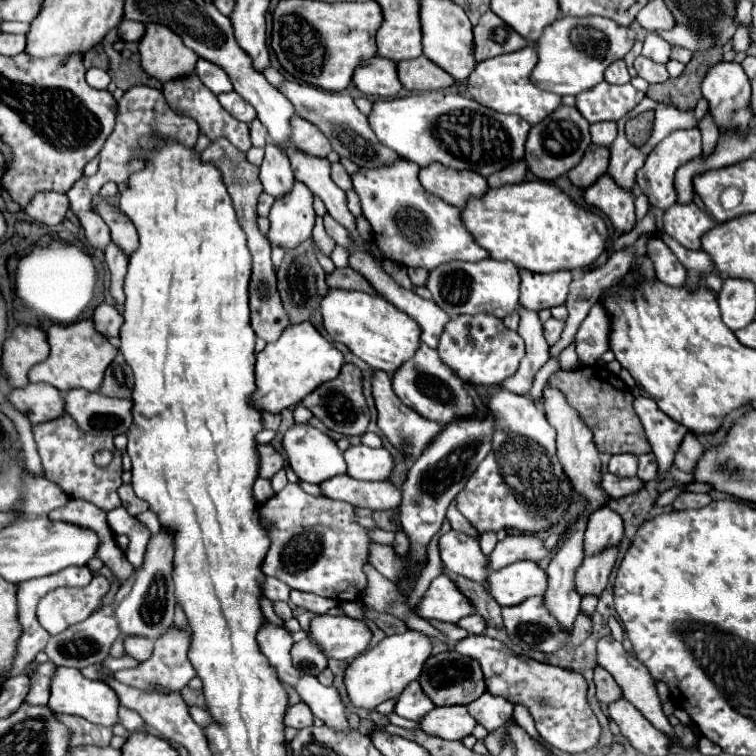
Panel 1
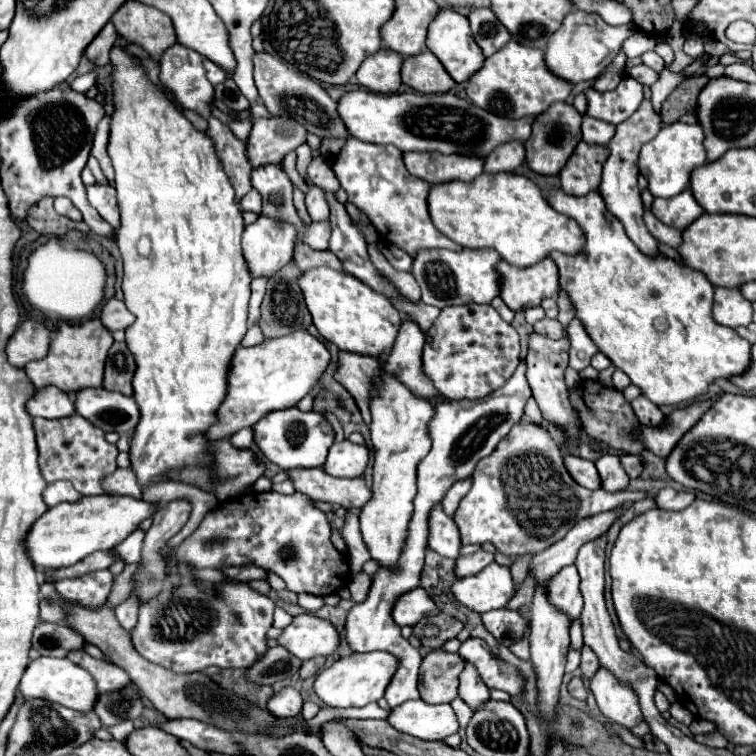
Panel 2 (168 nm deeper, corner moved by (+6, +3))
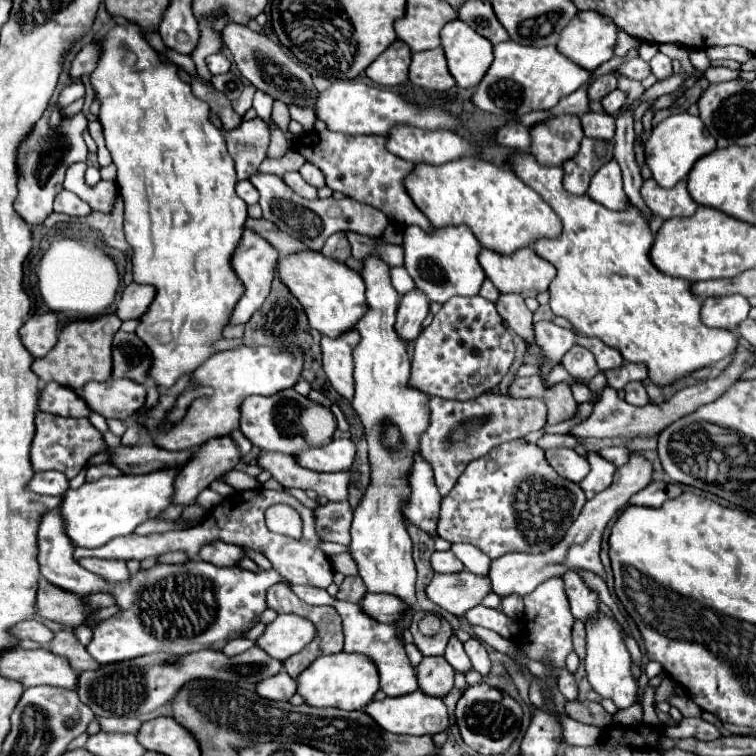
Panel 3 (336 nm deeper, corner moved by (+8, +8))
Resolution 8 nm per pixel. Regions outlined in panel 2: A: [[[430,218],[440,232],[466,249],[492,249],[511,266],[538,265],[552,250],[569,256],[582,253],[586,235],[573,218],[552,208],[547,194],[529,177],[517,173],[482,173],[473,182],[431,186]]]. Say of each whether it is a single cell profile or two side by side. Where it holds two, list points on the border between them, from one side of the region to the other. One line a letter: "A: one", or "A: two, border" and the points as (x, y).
A: one

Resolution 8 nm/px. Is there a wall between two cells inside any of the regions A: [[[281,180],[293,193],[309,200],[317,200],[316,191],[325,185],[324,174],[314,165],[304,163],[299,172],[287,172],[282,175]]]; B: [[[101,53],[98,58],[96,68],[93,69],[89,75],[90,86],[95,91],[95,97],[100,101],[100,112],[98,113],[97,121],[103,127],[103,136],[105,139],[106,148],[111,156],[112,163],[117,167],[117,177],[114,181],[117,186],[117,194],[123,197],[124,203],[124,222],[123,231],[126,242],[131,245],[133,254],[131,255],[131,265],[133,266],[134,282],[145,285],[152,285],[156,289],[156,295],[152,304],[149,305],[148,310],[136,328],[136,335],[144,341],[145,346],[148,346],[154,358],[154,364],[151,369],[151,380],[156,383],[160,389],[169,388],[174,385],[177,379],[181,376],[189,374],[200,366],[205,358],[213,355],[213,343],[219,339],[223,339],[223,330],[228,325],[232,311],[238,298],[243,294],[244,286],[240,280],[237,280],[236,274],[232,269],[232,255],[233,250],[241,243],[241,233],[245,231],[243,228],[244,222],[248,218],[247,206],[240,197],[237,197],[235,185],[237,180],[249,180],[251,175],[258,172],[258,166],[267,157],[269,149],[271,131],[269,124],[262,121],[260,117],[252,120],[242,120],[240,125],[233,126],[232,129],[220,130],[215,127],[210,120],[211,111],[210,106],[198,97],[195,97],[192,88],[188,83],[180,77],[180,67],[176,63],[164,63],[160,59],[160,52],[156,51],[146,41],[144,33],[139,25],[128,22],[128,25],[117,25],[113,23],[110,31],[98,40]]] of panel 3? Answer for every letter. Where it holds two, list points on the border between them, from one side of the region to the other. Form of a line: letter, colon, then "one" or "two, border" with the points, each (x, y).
A: two, border (299, 172), (307, 182), (316, 190)
B: two, border (223, 130), (226, 150), (233, 161), (237, 179)

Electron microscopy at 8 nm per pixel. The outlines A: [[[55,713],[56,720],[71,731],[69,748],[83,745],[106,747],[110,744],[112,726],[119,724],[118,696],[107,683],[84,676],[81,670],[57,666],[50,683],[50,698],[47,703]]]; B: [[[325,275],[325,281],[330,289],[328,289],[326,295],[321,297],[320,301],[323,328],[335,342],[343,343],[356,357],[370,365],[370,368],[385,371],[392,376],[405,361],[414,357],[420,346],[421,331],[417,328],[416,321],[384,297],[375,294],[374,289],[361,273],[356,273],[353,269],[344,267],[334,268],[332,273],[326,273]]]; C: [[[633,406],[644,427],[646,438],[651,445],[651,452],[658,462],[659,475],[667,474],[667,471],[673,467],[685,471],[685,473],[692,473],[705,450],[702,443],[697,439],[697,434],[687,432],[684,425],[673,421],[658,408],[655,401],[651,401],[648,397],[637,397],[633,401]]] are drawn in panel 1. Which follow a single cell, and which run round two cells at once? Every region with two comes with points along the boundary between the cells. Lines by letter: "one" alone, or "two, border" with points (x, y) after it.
A: two, border (55, 714), (74, 714), (96, 724), (111, 727)
B: two, border (330, 288), (339, 287), (364, 290), (374, 294)
C: two, border (687, 432), (679, 442), (678, 450), (674, 455), (673, 466)

